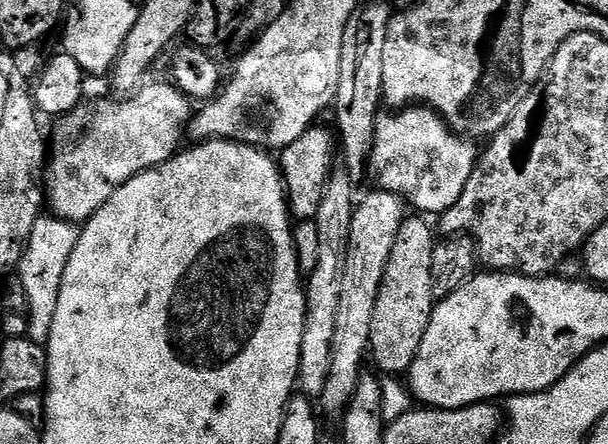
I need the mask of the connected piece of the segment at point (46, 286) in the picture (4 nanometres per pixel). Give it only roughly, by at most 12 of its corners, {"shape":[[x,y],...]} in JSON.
{"shape":[[39,216],[17,280],[28,330],[50,339],[79,228]]}

